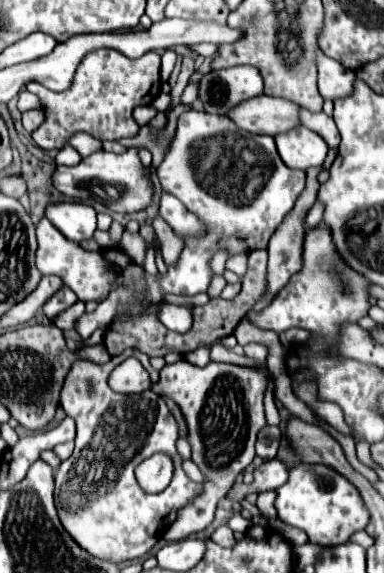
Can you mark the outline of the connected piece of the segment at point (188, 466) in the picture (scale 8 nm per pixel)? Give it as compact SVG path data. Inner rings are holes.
M184 461L184 471L186 471L186 475L188 475L192 481L196 481L196 483L204 483L204 481L206 481L206 475L198 469L198 465L196 465L194 461Z

